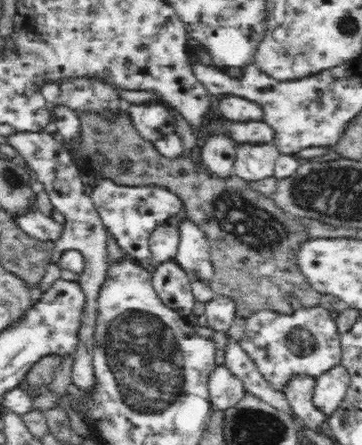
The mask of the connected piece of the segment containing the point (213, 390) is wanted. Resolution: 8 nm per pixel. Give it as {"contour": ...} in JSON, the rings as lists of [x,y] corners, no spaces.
{"contour":[[[218,366],[208,381],[210,400],[218,409],[228,409],[236,405],[245,394],[242,382],[236,379],[226,366]]]}

